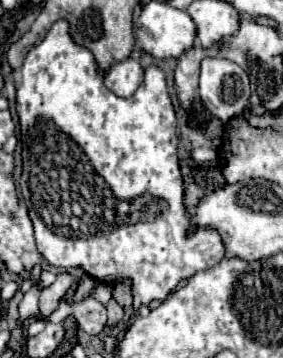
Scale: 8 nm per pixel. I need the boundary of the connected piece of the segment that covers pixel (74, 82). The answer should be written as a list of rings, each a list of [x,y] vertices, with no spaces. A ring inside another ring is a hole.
[[[61,18],[59,22],[55,22],[51,26],[51,30],[43,38],[43,42],[37,44],[35,48],[31,48],[29,54],[25,56],[25,62],[21,66],[21,82],[17,86],[17,114],[19,114],[19,124],[21,124],[21,142],[27,142],[27,144],[23,144],[23,176],[19,182],[19,190],[21,190],[21,196],[25,198],[25,204],[29,208],[29,218],[35,226],[37,248],[49,264],[63,266],[63,268],[71,268],[71,266],[83,268],[89,276],[93,276],[95,280],[105,282],[105,284],[119,284],[119,282],[131,280],[133,310],[135,310],[135,314],[139,314],[139,308],[143,304],[151,304],[151,300],[163,302],[177,288],[177,284],[181,280],[191,278],[195,272],[207,270],[225,258],[225,244],[221,242],[221,236],[217,234],[217,230],[209,230],[209,226],[205,226],[205,228],[195,228],[195,232],[189,234],[191,214],[183,204],[185,188],[183,188],[181,170],[177,166],[175,110],[169,100],[165,74],[161,68],[149,66],[145,70],[145,80],[139,86],[139,90],[131,98],[119,98],[117,94],[107,90],[107,86],[103,84],[103,78],[97,72],[97,62],[95,62],[95,56],[91,54],[91,50],[73,42],[73,38],[69,34],[69,22],[65,22]]]

